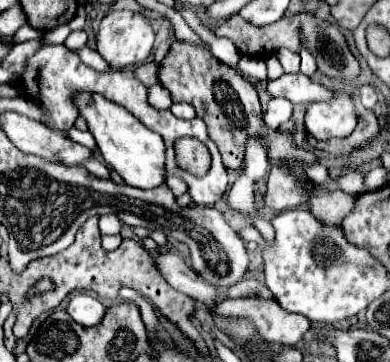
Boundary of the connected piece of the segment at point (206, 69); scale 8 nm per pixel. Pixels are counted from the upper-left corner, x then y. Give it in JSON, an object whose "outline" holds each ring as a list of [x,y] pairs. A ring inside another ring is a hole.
{"outline":[[[173,42],[167,58],[157,68],[159,82],[171,92],[173,102],[189,102],[207,124],[209,138],[217,144],[225,168],[237,170],[243,164],[245,140],[261,132],[261,106],[249,80],[237,70],[221,64],[207,48],[187,42]]]}

